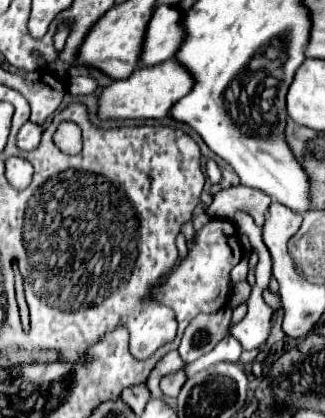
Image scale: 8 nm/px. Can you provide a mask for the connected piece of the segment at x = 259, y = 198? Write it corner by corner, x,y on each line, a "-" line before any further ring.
231,186
227,190
219,190
213,196
213,202
207,208
207,214
210,218
226,219
226,214
245,210
253,216
257,226
263,226
269,204
271,204
271,198
261,190
253,190
247,186

